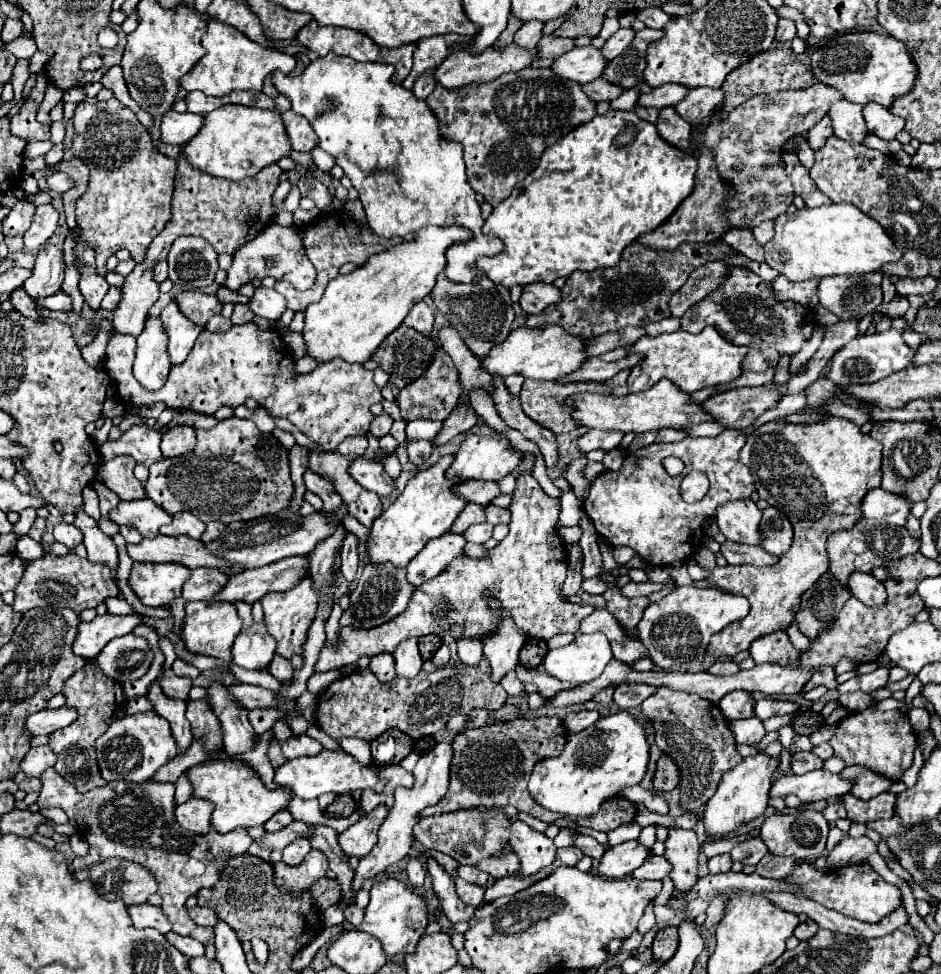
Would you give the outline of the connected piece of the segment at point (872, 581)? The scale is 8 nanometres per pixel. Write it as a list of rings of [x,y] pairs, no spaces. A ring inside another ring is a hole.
[[[853,573],[853,577],[849,579],[849,589],[867,607],[873,607],[873,609],[885,607],[887,591],[885,591],[885,585],[875,577],[865,573]]]

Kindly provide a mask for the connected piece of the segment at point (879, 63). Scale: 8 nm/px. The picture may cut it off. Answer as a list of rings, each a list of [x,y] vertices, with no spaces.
[[[853,31],[829,39],[813,51],[811,69],[817,81],[839,89],[851,103],[867,105],[873,101],[883,107],[889,107],[893,97],[907,93],[913,87],[913,77],[917,75],[913,61],[909,61],[909,51],[905,51],[901,41],[869,31]]]

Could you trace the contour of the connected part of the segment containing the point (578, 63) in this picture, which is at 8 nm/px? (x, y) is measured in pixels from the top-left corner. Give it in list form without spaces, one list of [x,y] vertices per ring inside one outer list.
[[[593,45],[589,47],[575,47],[569,53],[565,53],[563,57],[555,59],[553,71],[563,77],[563,79],[579,79],[579,83],[589,83],[597,77],[601,77],[601,73],[605,71],[605,67],[609,65],[609,61],[603,57],[603,53],[599,49],[595,49]]]

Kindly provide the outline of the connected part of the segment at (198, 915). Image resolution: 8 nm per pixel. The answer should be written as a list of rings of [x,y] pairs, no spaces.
[[[193,907],[189,909],[189,915],[193,921],[209,921],[209,925],[215,925],[215,921],[219,921],[217,915],[207,907]]]

